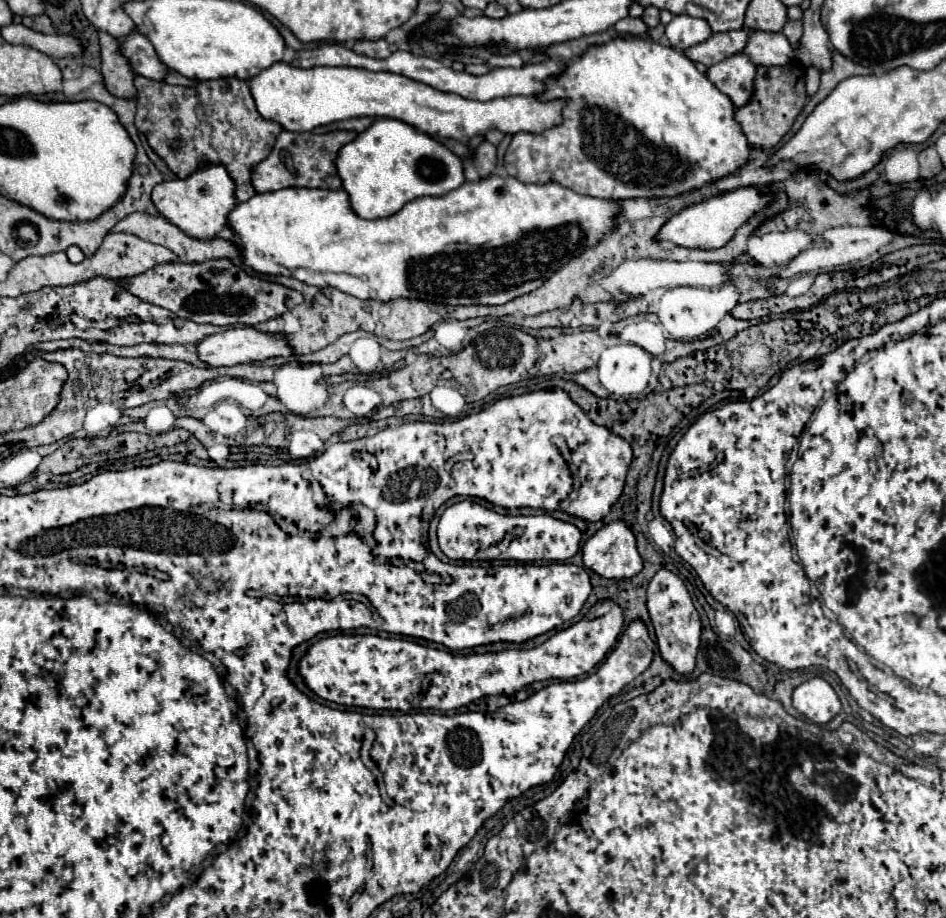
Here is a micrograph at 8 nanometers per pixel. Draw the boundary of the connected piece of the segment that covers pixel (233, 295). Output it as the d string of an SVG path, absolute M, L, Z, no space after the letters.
M226 257L204 263L174 261L156 265L142 275L126 279L124 287L142 301L164 307L182 319L212 325L256 325L280 317L304 301L302 293L266 279L252 277Z

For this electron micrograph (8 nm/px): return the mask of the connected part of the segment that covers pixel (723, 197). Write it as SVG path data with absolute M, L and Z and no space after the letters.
M748 185L738 187L732 191L724 191L720 195L714 195L702 203L690 205L682 209L678 215L670 217L660 227L660 241L672 241L674 245L686 247L686 249L720 249L728 241L732 241L736 229L748 221L748 217L760 213L760 209L766 209L770 201L774 201L774 193L762 193L760 189Z

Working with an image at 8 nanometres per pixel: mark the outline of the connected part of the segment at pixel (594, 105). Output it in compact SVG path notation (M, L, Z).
M630 37L630 39L612 39L606 45L590 47L580 59L568 61L566 71L558 77L548 81L546 91L542 95L536 95L542 101L556 99L556 97L566 97L568 105L564 107L564 123L558 127L552 127L544 131L542 135L532 135L532 133L516 133L512 137L510 147L506 149L504 155L504 167L508 175L524 181L524 183L560 183L580 195L590 195L590 197L604 197L604 199L614 199L614 201L624 201L624 199L636 199L636 197L646 197L646 199L660 199L660 197L678 197L684 193L690 193L694 189L700 189L704 185L712 185L720 181L720 177L730 177L732 173L740 173L740 169L750 161L752 155L752 145L744 141L744 133L740 133L740 125L736 125L736 119L732 117L734 105L720 93L712 81L708 81L706 75L702 75L696 65L680 51L672 47L662 47L650 39L642 37Z

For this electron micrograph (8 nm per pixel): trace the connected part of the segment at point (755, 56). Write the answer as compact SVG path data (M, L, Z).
M754 31L748 39L748 45L744 47L744 53L756 63L756 65L788 65L794 57L794 49L790 41L784 37L784 33L766 33L766 31Z

